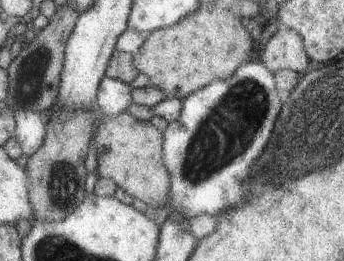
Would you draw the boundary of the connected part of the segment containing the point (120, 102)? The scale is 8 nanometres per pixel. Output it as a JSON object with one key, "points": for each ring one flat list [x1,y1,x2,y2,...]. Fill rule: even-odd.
{"points":[[107,75,102,78,98,87,98,106,103,116,114,116,124,112,133,103,132,86,122,80,110,78]]}

